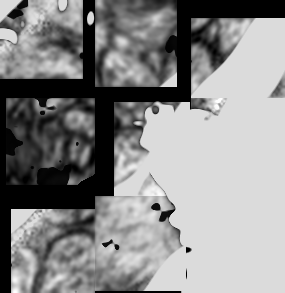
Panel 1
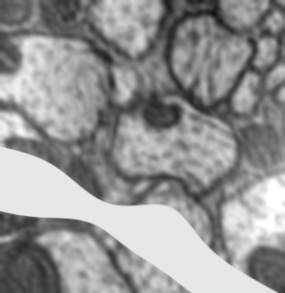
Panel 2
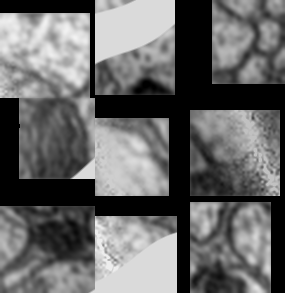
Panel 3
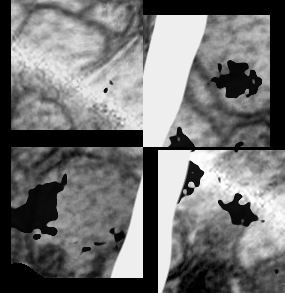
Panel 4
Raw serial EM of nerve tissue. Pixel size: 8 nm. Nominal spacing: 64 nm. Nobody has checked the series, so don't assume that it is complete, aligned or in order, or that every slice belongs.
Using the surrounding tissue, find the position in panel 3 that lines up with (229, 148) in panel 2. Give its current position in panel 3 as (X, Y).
(19, 239)

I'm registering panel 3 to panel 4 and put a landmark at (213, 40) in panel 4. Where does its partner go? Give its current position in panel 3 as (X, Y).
(73, 277)

